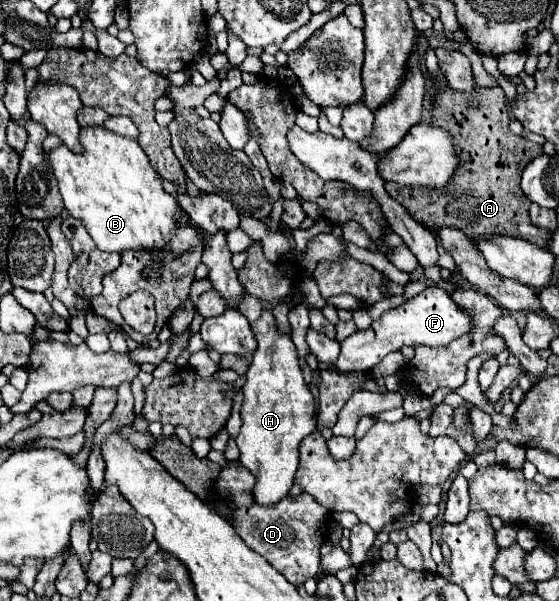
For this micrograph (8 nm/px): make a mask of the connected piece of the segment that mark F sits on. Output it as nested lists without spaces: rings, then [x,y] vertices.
[[[428,287],[420,295],[408,299],[404,305],[386,311],[378,321],[372,323],[368,331],[356,331],[340,343],[340,355],[332,363],[334,369],[340,373],[348,371],[370,371],[378,365],[388,353],[400,351],[404,345],[428,345],[428,347],[442,347],[450,343],[454,337],[468,333],[472,325],[472,317],[462,313],[458,305],[454,305],[450,293],[440,287]]]

